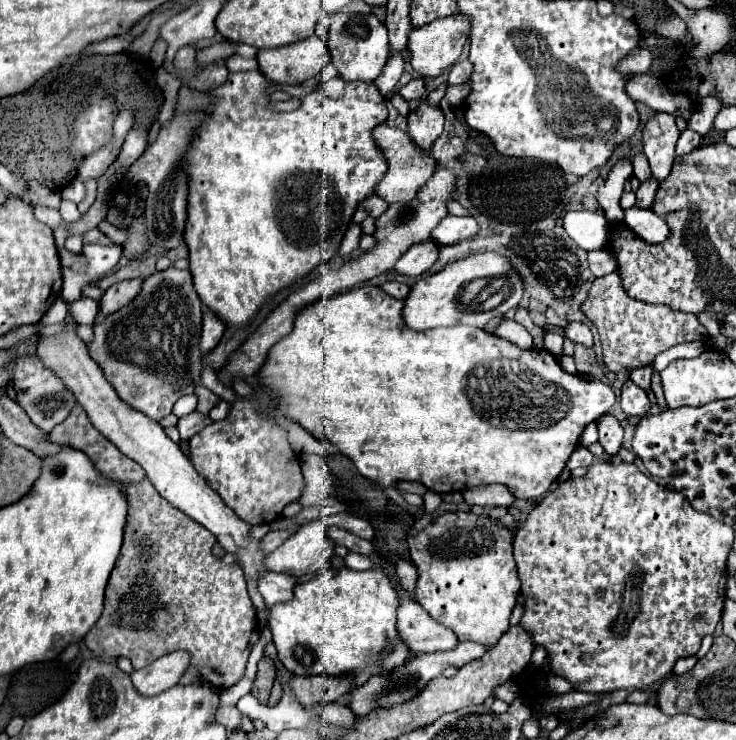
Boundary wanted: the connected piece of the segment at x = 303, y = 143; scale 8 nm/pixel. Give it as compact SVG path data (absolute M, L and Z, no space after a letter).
M260 71L234 72L228 74L228 82L224 86L218 86L216 90L210 90L210 96L216 100L206 108L208 118L204 118L204 126L196 130L196 142L192 142L192 150L184 154L184 166L188 166L188 226L184 228L184 242L188 246L188 260L190 260L190 272L194 276L194 288L200 296L200 300L216 312L228 326L240 328L254 320L258 310L282 288L294 284L302 276L310 274L320 262L332 260L340 248L340 240L344 232L348 230L348 224L352 222L352 216L356 212L356 206L366 200L370 194L374 194L378 182L386 174L386 158L382 150L376 146L372 138L372 130L382 124L388 118L386 110L386 98L380 94L380 90L370 82L344 82L344 78L336 76L330 82L320 84L310 96L306 96L298 110L294 112L276 112L270 106L270 98L266 94L270 82L264 78Z

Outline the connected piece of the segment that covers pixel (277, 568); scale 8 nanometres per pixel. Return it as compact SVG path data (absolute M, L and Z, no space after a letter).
M312 520L300 526L280 548L264 562L270 572L290 572L294 576L314 574L334 554L334 540L328 536L322 520Z

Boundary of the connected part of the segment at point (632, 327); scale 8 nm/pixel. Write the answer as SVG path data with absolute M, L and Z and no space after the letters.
M616 274L596 278L580 310L598 328L602 350L604 350L604 362L612 372L648 366L652 364L658 352L664 352L682 342L708 338L708 330L700 324L696 314L676 312L676 310L670 310L668 306L654 306L640 300L632 300L624 292L622 280Z

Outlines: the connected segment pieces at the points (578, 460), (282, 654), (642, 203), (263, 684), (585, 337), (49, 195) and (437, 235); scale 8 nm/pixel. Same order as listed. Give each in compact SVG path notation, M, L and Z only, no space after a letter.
M579 445L576 450L570 456L566 467L568 470L573 470L578 467L588 468L593 461L593 455L591 452L582 445Z
M350 568L324 570L294 588L290 602L270 608L268 628L280 662L292 674L348 674L380 672L404 664L412 654L396 632L396 592L376 568L356 572Z
M650 176L648 180L644 180L644 182L640 184L638 192L636 192L636 204L638 204L640 208L650 208L658 186L660 186L660 182L658 182L654 176Z
M264 656L258 662L258 672L256 672L254 686L252 686L252 694L260 700L260 704L268 704L268 696L270 696L270 690L274 684L274 676L276 676L274 662Z
M570 322L568 328L566 328L566 338L570 338L576 344L582 344L586 348L592 348L592 344L594 344L590 328L582 322Z
M32 180L28 184L28 194L24 198L28 198L30 204L42 204L42 206L50 206L50 208L58 208L58 202L60 202L60 196L56 190L50 190L36 180Z
M448 214L432 232L432 240L436 240L438 244L456 244L460 240L468 240L476 236L478 230L480 226L474 218L458 218Z

